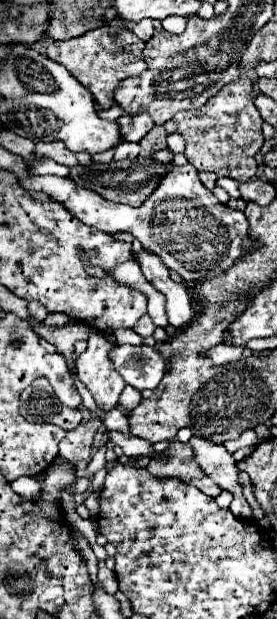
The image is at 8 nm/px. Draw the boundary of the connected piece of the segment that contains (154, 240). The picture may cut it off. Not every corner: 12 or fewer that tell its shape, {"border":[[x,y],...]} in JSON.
{"border":[[193,165],[141,207],[71,179],[19,179],[85,225],[131,231],[185,283],[259,249]]}

